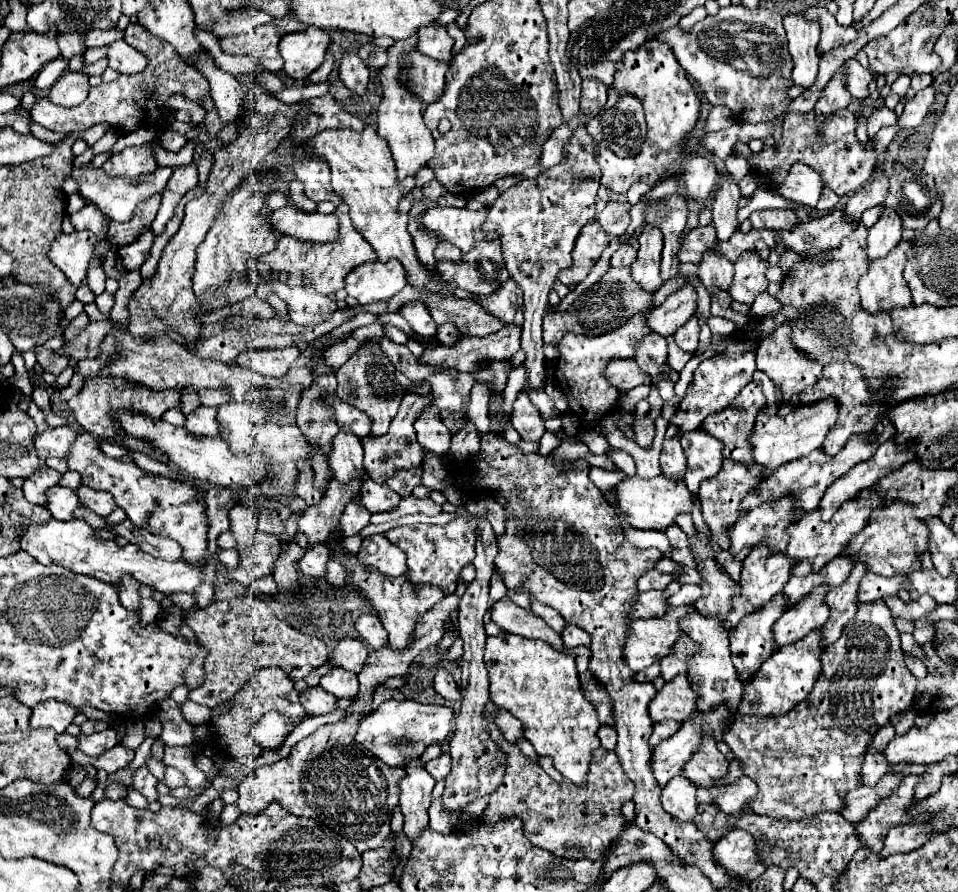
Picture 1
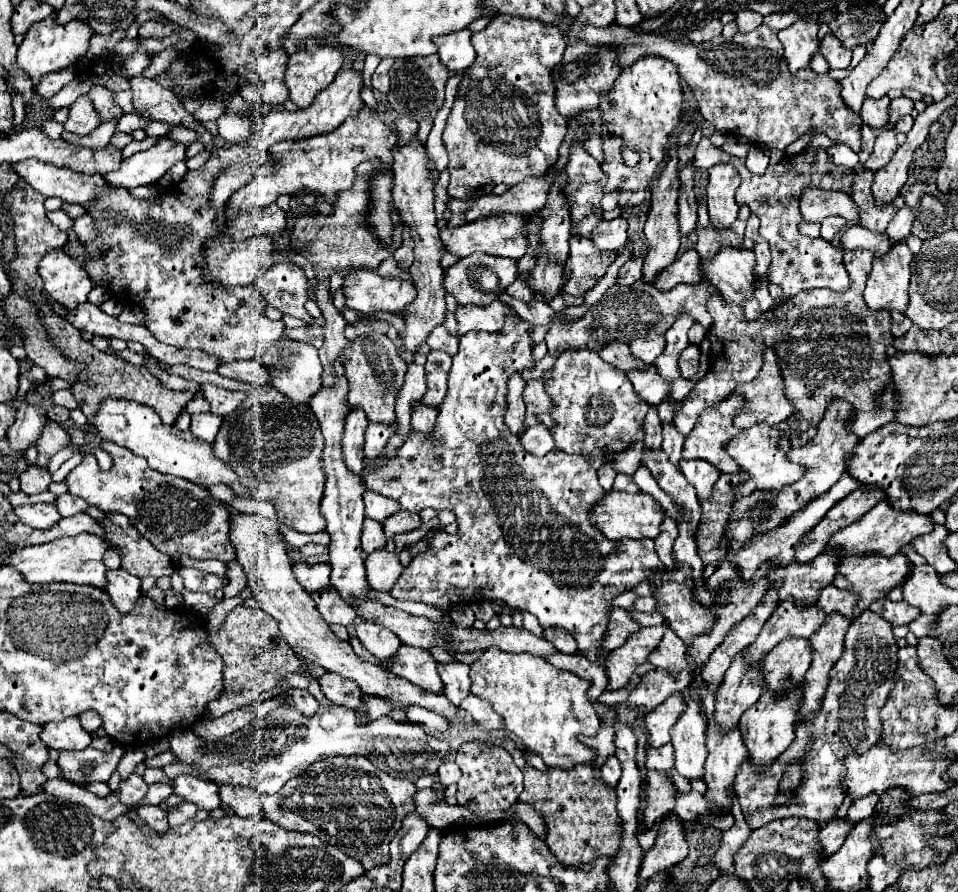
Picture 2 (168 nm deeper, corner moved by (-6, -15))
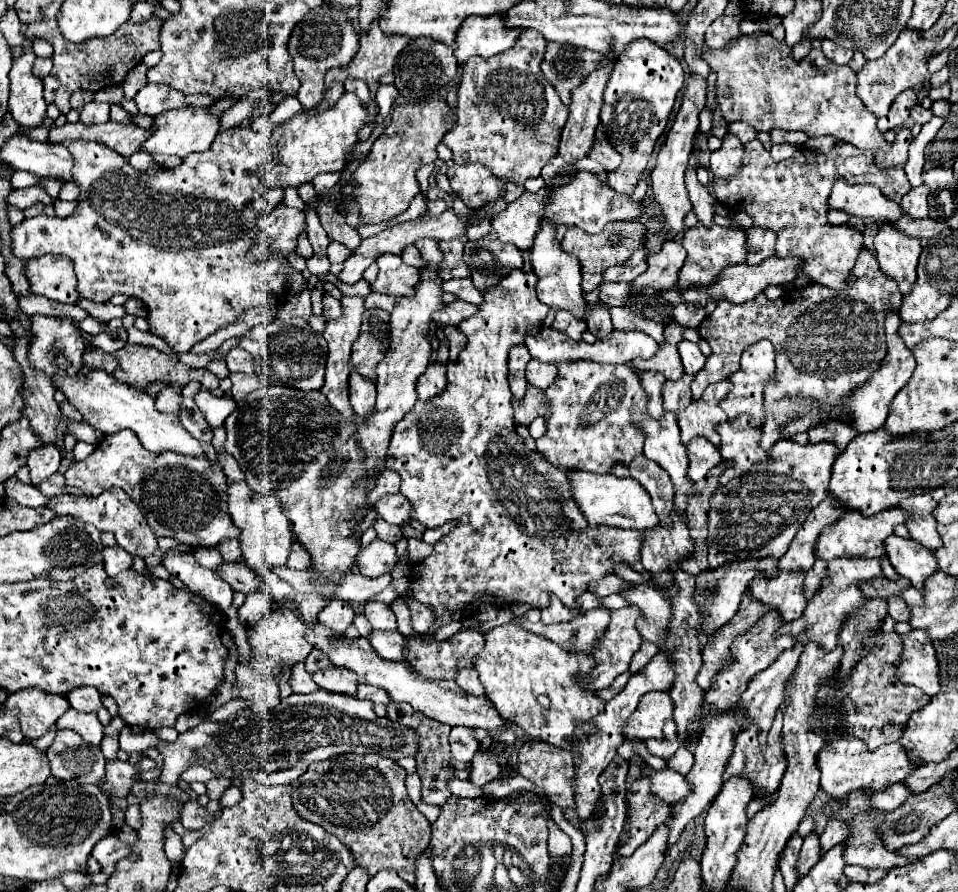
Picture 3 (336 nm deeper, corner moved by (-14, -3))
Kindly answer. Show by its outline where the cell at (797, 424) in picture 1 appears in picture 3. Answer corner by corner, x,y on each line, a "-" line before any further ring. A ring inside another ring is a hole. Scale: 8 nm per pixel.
739,415
737,419
725,421
717,427
717,433
721,435
721,457
725,461
735,461
733,471
745,473
755,463
763,463
769,457
769,453
759,447
759,435
763,431
759,427
751,427
749,419
745,415

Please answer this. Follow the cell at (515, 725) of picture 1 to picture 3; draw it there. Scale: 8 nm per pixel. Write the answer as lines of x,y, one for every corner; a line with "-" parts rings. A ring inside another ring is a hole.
459,669
457,685
463,687
463,691
467,691
469,695
485,695
483,685
479,683
479,677
477,677
475,669

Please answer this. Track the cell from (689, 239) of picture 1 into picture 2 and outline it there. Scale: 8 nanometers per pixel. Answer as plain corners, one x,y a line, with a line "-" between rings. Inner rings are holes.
695,249
685,251
683,255
679,255
675,259
675,263
671,263
669,267
665,267
661,273
655,275
655,279
651,281
657,289
661,291
669,291
679,283
687,283
687,285
695,285
701,283
701,269
699,269
699,253

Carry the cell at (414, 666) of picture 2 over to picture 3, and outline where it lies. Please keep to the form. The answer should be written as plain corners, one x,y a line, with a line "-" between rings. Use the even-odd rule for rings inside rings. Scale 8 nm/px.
373,631
367,639
383,659
407,661
407,637
399,631

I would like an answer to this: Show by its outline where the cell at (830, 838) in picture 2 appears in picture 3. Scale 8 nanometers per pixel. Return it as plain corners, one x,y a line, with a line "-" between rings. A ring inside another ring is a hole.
809,833
803,839
803,847
801,847
801,855
797,861
797,871
799,875
807,875
807,871
819,861
821,857
821,843
819,843
819,835
817,833

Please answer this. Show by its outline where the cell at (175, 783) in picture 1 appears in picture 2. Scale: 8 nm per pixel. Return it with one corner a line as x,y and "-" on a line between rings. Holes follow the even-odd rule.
179,775
173,783
173,789
177,795
181,795
185,801
195,803
199,809
213,811
221,805
219,789
213,783
207,783
203,779
191,775

